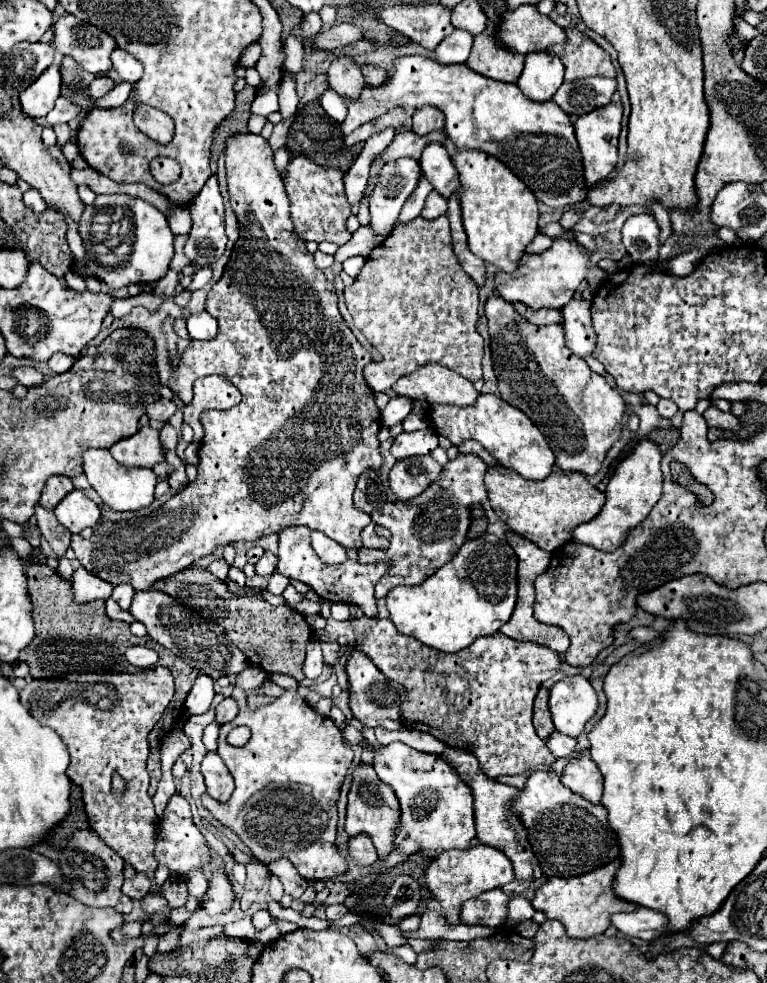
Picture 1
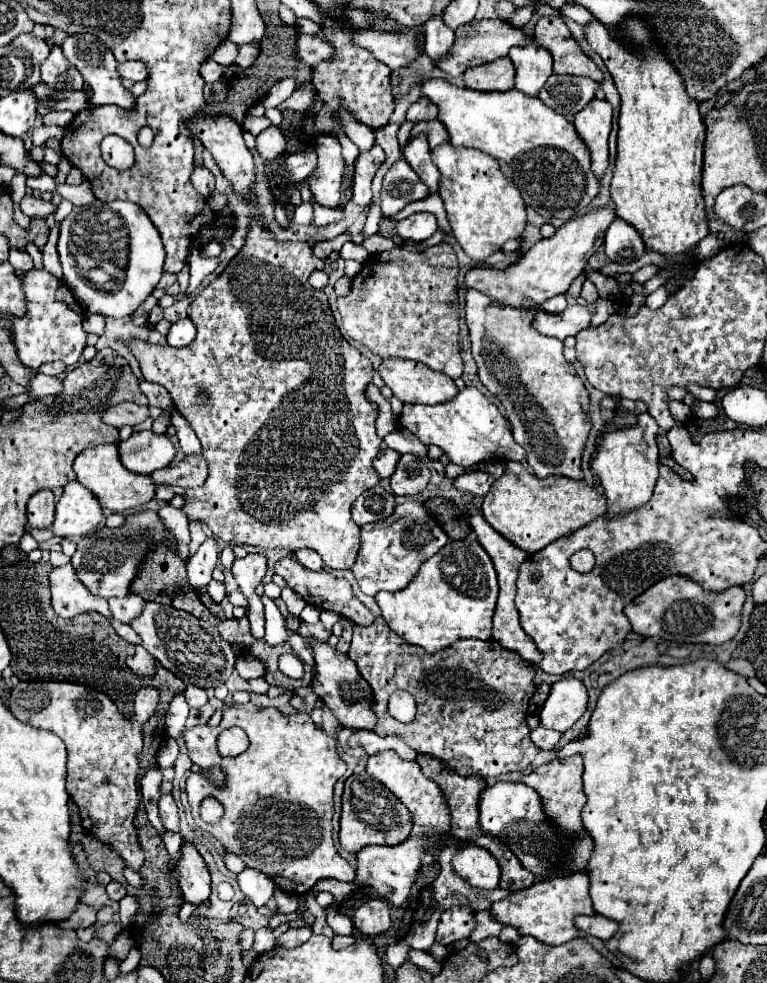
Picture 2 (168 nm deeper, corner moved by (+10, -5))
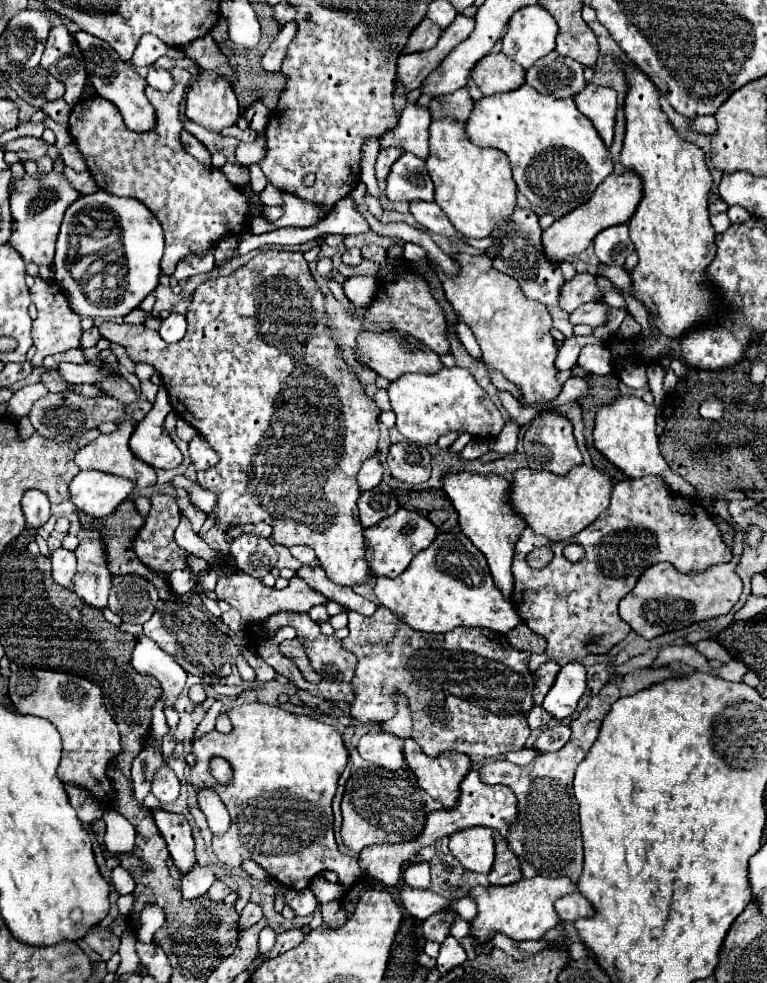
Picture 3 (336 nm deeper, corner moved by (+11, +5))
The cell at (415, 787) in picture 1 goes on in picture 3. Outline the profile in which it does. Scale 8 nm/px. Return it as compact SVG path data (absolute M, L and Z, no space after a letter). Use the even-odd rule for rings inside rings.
M377 731L365 733L357 743L357 751L369 763L375 763L389 771L405 771L407 763L401 745L403 741L399 737L385 731Z

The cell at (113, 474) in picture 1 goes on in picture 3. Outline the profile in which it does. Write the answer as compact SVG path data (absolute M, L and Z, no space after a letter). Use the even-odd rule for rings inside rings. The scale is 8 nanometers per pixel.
M133 419L121 421L117 431L113 431L109 435L101 435L93 443L89 443L87 447L79 449L77 455L75 455L75 463L79 465L79 469L99 469L103 473L113 473L113 475L131 479L131 481L135 481L135 491L141 491L141 489L147 489L147 487L155 485L155 479L157 479L155 469L149 467L147 463L143 463L141 459L137 459L129 449L129 437L131 437L133 429L135 429Z

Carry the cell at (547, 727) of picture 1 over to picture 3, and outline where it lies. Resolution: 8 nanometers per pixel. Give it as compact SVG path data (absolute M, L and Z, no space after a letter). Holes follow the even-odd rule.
M549 661L549 663L543 663L543 665L535 671L535 675L533 675L533 677L535 677L535 689L533 689L533 701L535 701L535 705L541 705L541 703L543 703L545 695L549 693L551 685L555 683L555 677L557 677L559 669L561 669L559 663Z

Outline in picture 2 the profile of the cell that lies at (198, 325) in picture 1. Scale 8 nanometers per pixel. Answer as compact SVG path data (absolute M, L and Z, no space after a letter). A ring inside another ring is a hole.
M180 319L180 321L172 323L172 327L166 335L168 345L172 345L172 347L186 347L194 341L194 337L196 337L196 329L190 319Z

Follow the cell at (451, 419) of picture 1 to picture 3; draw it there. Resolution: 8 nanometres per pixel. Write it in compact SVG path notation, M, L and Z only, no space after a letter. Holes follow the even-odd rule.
M443 367L437 373L405 373L387 387L391 409L397 415L399 433L415 443L437 443L447 431L471 433L477 439L495 439L505 421L495 403L477 385L473 375L461 367Z

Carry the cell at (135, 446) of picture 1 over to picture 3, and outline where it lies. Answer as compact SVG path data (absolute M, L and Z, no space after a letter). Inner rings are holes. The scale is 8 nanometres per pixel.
M161 385L153 409L143 421L137 423L129 441L133 455L137 455L141 461L155 469L175 469L183 461L181 451L177 449L177 445L171 441L169 433L163 427L165 415L169 411L171 411L169 395Z

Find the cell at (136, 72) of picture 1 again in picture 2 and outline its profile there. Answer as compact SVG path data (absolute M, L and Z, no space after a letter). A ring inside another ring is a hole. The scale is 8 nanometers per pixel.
M124 61L118 65L118 73L122 79L130 79L130 81L144 81L148 77L146 65L140 61Z

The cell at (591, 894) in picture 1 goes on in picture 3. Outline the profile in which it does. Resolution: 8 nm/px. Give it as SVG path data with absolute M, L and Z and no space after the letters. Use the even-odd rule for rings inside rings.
M535 877L535 879L521 879L505 887L475 887L467 893L477 903L477 915L469 923L471 937L477 941L477 945L483 945L489 939L493 939L495 933L503 933L515 941L541 939L545 931L559 925L559 917L553 907L555 899L575 889L577 885L571 883L571 879L567 877Z

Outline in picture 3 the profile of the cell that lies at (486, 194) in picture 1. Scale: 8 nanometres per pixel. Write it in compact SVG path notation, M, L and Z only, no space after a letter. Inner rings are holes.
M435 119L429 125L429 133L429 157L425 165L435 185L435 203L465 237L487 237L495 225L505 221L515 209L517 187L511 177L509 159L497 149L485 149L471 143L465 133L465 121Z

